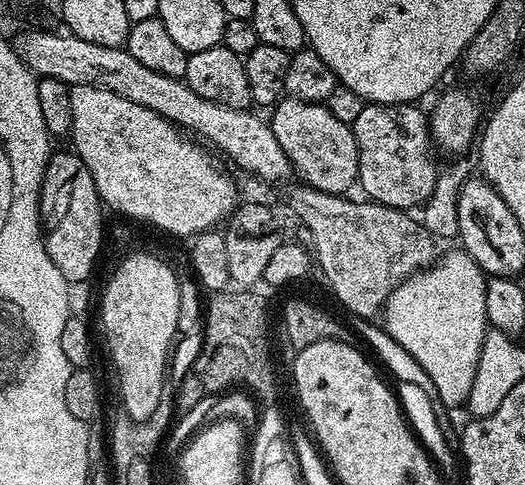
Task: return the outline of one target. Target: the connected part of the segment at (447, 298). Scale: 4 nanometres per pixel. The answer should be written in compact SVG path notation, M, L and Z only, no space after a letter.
M462 249L451 251L442 259L443 256L430 267L423 268L401 285L397 285L387 298L381 315L382 318L387 318L385 330L388 334L420 363L433 381L438 402L448 409L454 409L459 406L462 408L470 396L470 387L477 373L483 338L489 328L487 309L483 302L487 292L487 279L485 272L473 261L473 257L469 257Z

